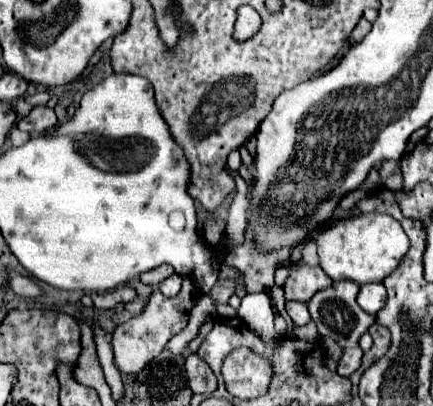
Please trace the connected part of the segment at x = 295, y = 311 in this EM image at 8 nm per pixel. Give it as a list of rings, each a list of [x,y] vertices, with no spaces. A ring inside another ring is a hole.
[[[286,301],[286,313],[292,317],[294,325],[306,325],[310,321],[310,313],[306,309],[306,303]]]

